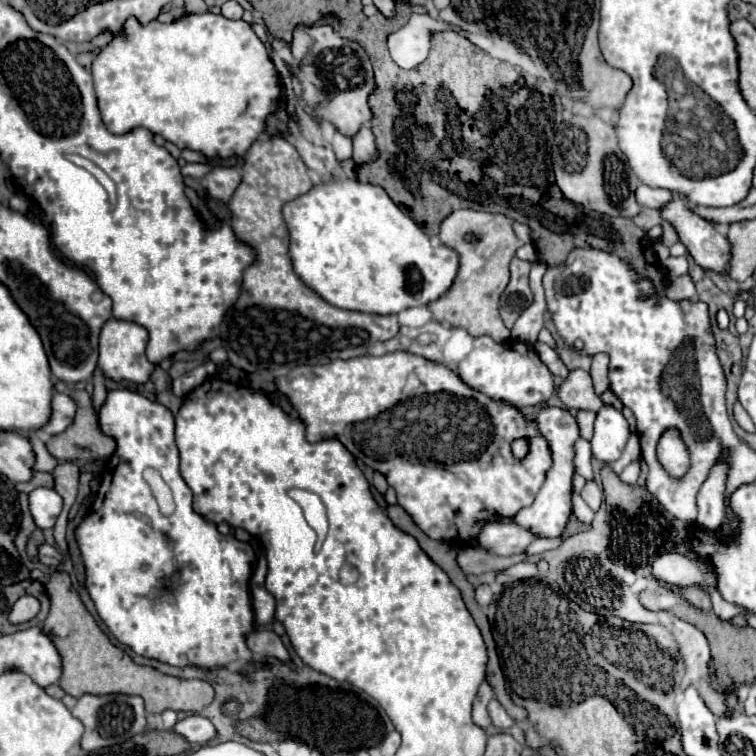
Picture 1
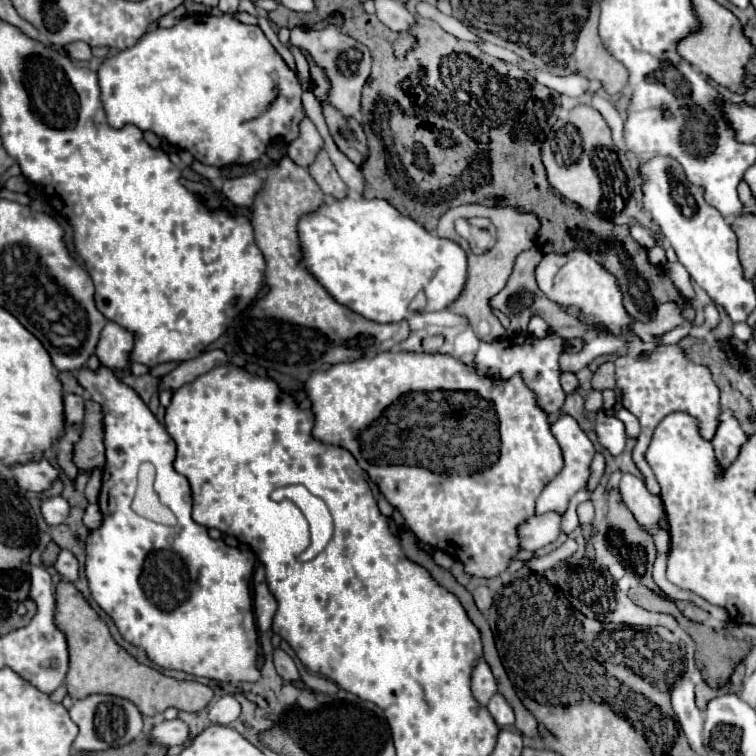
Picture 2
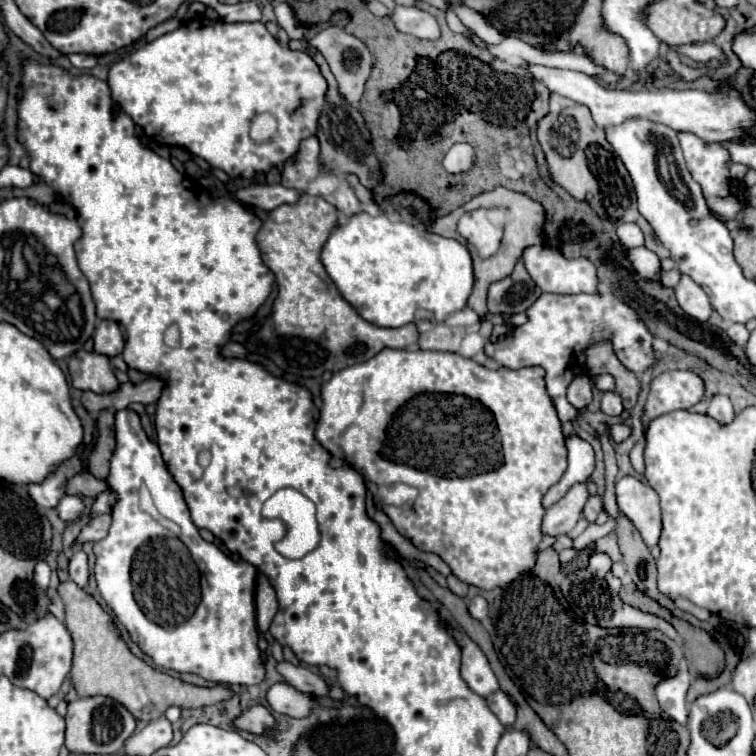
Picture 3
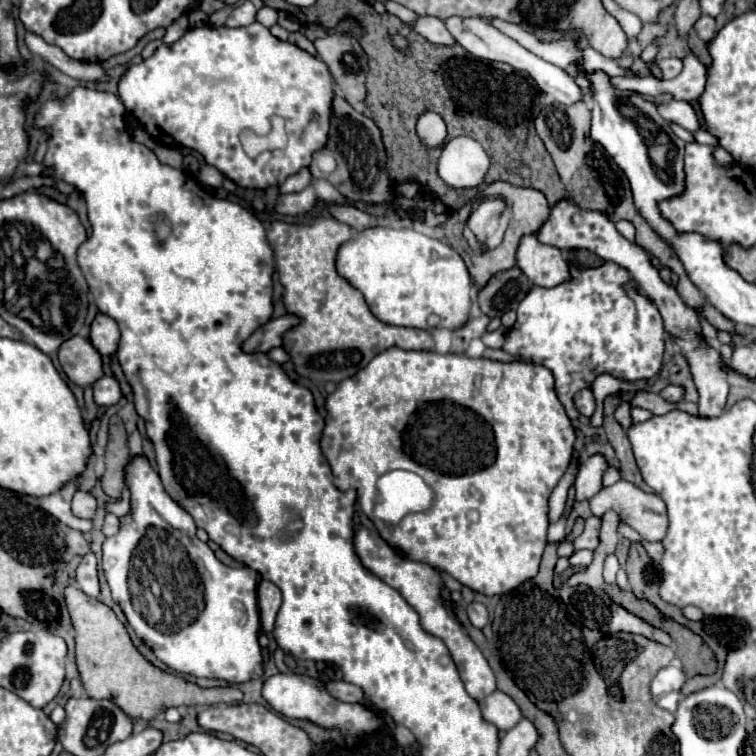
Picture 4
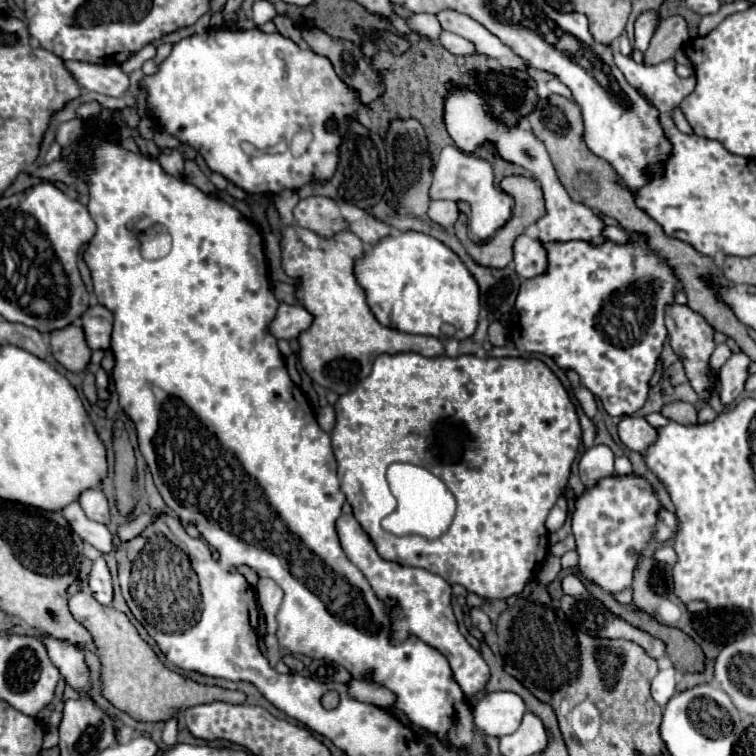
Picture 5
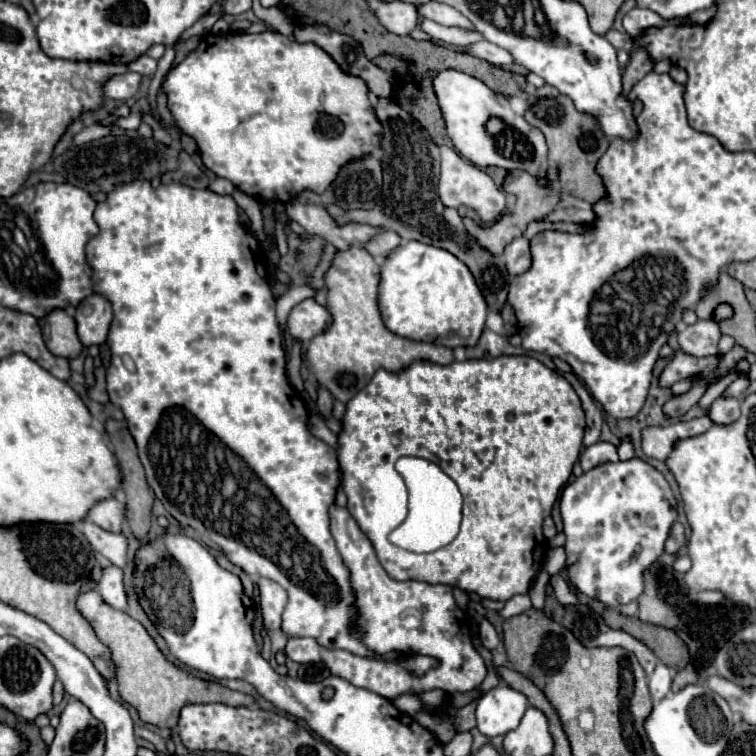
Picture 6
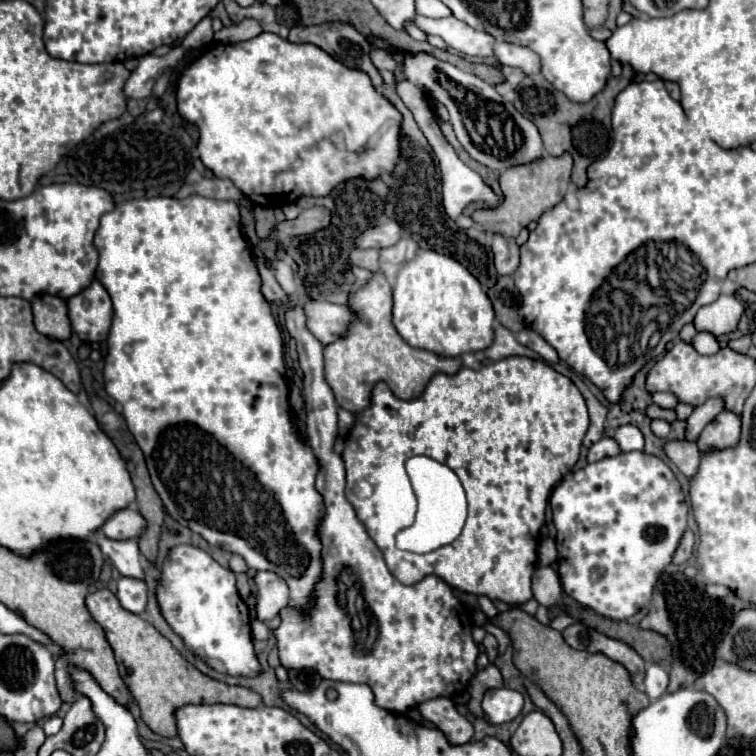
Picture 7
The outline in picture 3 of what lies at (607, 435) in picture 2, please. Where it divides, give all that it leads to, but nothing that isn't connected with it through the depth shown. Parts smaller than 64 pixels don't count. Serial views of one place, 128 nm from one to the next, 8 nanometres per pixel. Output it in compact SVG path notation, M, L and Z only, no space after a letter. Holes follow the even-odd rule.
M616 422L616 424L612 424L612 428L610 428L610 437L617 443L625 440L628 434L630 434L630 428L628 428L626 424L622 424L622 422Z

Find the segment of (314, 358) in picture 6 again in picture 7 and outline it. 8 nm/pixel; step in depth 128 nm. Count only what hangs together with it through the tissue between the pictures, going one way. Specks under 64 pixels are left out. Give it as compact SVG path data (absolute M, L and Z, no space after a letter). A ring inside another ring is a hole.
M372 272L370 280L354 290L348 300L348 308L354 312L354 320L350 322L346 334L324 346L324 378L334 392L334 398L340 408L356 414L370 404L370 390L376 382L388 382L390 390L398 398L414 398L418 396L426 382L438 374L456 374L462 368L460 358L440 356L428 350L414 348L406 344L396 328L392 326L392 286L388 284L382 272Z

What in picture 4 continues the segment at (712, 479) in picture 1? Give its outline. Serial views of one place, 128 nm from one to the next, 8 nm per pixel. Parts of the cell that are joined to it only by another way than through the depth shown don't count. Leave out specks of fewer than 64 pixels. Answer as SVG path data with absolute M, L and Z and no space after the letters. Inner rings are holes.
M560 200L552 212L550 218L546 220L546 224L540 228L540 232L536 234L536 238L542 244L548 246L556 246L560 250L578 250L578 248L586 248L594 254L598 254L600 258L614 262L622 268L626 268L630 272L630 276L636 280L638 288L642 292L646 292L646 296L658 306L662 318L664 318L664 328L666 332L678 342L678 346L684 350L688 362L690 362L690 370L696 382L696 388L700 392L700 416L720 416L726 408L726 398L728 398L728 372L722 370L722 358L720 354L710 348L704 338L702 338L702 330L700 330L700 322L698 322L698 314L686 306L682 302L682 298L678 296L678 292L674 288L670 288L658 274L656 266L650 260L650 254L640 248L636 242L626 240L624 236L618 234L618 230L614 228L614 222L610 222L604 214L600 212L586 212L582 208L578 208L576 204L568 202L568 200Z

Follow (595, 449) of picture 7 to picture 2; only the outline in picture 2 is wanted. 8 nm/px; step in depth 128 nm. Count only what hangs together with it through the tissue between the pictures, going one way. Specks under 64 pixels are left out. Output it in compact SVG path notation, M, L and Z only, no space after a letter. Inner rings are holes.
M548 512L542 516L530 516L518 528L520 548L522 550L538 550L560 536L560 522L562 516Z

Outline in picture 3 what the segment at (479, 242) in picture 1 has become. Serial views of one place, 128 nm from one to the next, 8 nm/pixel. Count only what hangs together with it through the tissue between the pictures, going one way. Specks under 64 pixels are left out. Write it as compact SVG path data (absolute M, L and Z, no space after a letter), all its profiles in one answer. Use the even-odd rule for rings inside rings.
M496 188L492 192L484 192L476 198L472 198L470 202L466 202L464 206L456 208L454 212L450 212L448 216L442 216L438 218L432 226L430 226L430 232L434 234L440 234L440 236L446 236L446 238L454 238L458 242L462 242L462 236L456 232L456 222L458 218L464 214L464 212L470 212L470 210L476 210L476 208L502 208L506 210L508 214L508 222L506 222L506 232L504 232L504 238L502 238L502 244L500 244L500 250L488 258L488 260L482 260L478 256L472 256L474 258L474 290L468 298L468 308L472 308L480 320L482 320L482 328L480 328L480 334L488 340L490 334L492 334L492 322L486 320L486 292L488 292L488 286L496 280L502 280L504 276L510 276L512 274L512 268L516 266L516 260L522 256L524 248L528 246L536 246L542 242L542 228L544 228L544 208L532 200L530 196L526 194L518 194L518 192L512 192L508 188Z

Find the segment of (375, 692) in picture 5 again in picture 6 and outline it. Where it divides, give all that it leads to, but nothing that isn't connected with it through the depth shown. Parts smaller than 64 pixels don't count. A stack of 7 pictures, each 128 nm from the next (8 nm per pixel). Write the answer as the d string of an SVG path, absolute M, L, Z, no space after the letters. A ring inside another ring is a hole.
M412 694L398 696L396 700L392 700L392 704L394 704L398 710L402 710L402 712L406 712L406 714L410 714L410 716L414 716L416 712L422 712L422 710L424 710L424 704L422 704L418 698L414 698Z

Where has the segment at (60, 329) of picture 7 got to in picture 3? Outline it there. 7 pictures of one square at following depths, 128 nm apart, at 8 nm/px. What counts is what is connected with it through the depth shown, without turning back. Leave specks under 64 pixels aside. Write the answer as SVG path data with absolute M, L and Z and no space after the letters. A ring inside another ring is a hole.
M80 350L74 356L70 356L68 368L72 376L72 386L78 390L92 390L96 394L108 394L120 388L120 382L116 380L112 372L110 358L102 354Z

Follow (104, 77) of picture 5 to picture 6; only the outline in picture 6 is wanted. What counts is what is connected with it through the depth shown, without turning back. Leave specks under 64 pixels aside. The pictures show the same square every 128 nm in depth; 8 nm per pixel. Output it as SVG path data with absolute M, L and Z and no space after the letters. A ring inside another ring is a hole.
M124 72L118 76L110 76L104 82L102 92L106 98L112 98L112 100L128 100L138 92L138 88L140 88L140 74Z

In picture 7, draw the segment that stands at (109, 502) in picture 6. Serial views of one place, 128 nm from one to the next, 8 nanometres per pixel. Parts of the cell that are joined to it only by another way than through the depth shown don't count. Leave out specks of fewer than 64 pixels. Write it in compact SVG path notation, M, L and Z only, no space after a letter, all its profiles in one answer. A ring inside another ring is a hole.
M128 506L114 512L100 526L100 532L112 540L128 540L128 538L138 538L144 528L146 520L138 514L138 510L134 510L134 506Z

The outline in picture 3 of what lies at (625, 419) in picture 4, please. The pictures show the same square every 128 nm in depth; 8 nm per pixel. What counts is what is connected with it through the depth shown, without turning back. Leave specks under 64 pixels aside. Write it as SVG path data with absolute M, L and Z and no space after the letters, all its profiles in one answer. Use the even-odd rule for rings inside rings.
M604 392L602 402L600 402L600 410L602 410L604 414L608 414L608 416L620 416L624 408L622 408L622 402L620 402L618 394L614 394L614 392Z

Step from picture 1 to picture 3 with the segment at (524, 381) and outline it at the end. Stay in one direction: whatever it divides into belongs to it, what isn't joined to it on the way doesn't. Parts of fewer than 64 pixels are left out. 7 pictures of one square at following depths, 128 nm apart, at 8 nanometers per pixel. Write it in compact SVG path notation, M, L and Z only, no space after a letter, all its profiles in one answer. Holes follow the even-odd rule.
M602 290L600 294L578 294L578 296L556 296L542 294L528 308L528 322L524 326L514 328L500 344L484 346L486 356L496 360L500 366L518 370L524 366L540 366L546 372L546 392L554 402L558 418L562 422L574 422L576 410L566 400L566 388L574 374L586 372L584 350L592 342L602 338L612 340L614 352L618 360L632 372L642 372L650 364L654 364L652 350L652 334L646 324L638 318L636 310L628 304L620 302L610 290Z

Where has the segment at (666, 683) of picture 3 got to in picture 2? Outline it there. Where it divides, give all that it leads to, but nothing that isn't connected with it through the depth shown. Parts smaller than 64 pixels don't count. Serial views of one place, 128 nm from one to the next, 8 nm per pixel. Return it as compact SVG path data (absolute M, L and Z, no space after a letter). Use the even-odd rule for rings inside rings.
M680 678L672 688L672 708L694 752L704 752L704 714L694 702L694 684L688 678Z

